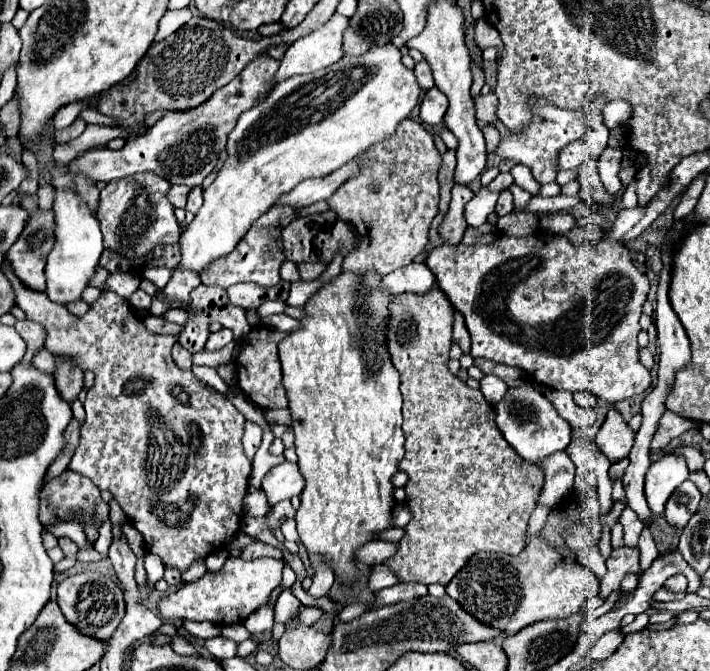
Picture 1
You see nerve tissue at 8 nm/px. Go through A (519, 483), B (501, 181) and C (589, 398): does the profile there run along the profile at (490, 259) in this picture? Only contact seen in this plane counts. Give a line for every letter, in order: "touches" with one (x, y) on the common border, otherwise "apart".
A: touches (446, 296)
B: apart
C: touches (588, 391)

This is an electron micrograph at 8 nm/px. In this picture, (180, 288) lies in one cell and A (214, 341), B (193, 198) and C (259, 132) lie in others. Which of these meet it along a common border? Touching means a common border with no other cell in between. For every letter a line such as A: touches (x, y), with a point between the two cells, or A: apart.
A: apart
B: apart
C: touches (189, 269)

